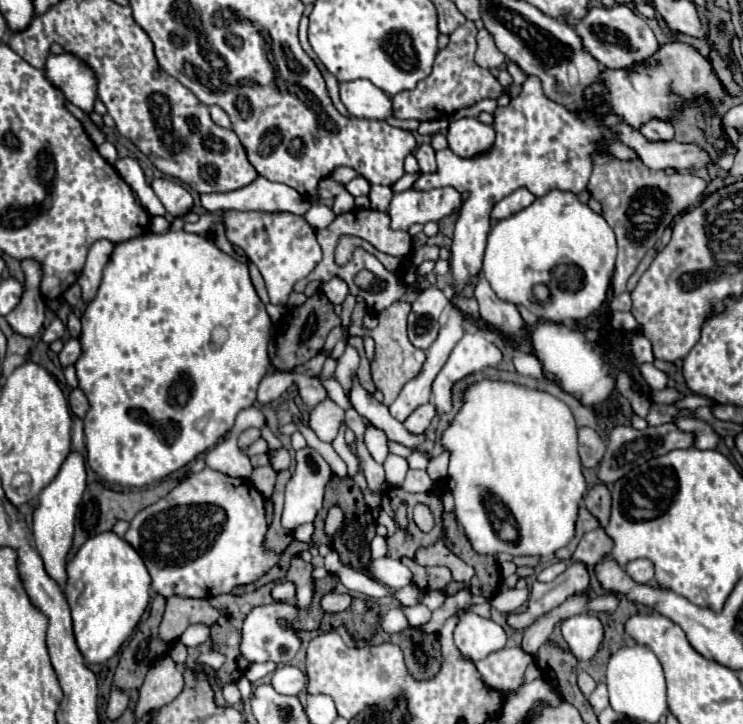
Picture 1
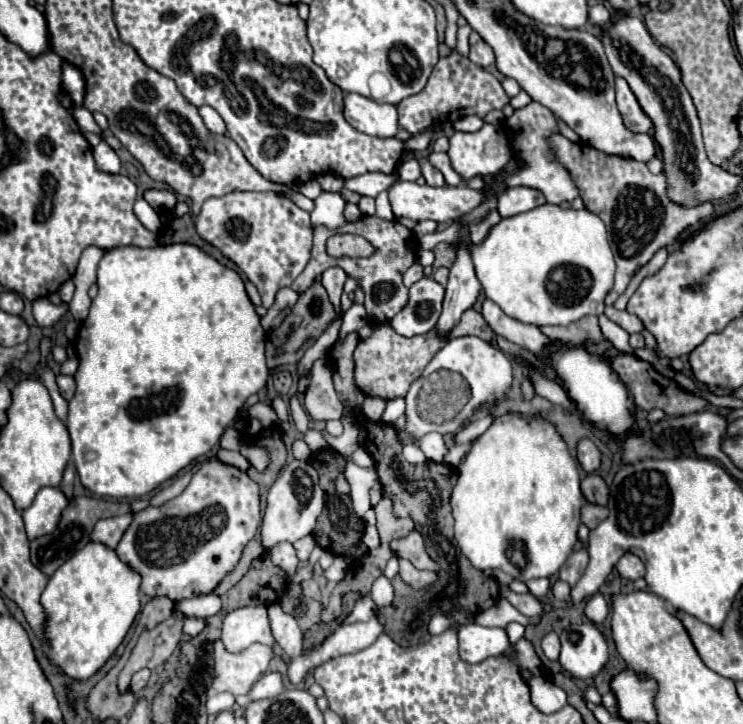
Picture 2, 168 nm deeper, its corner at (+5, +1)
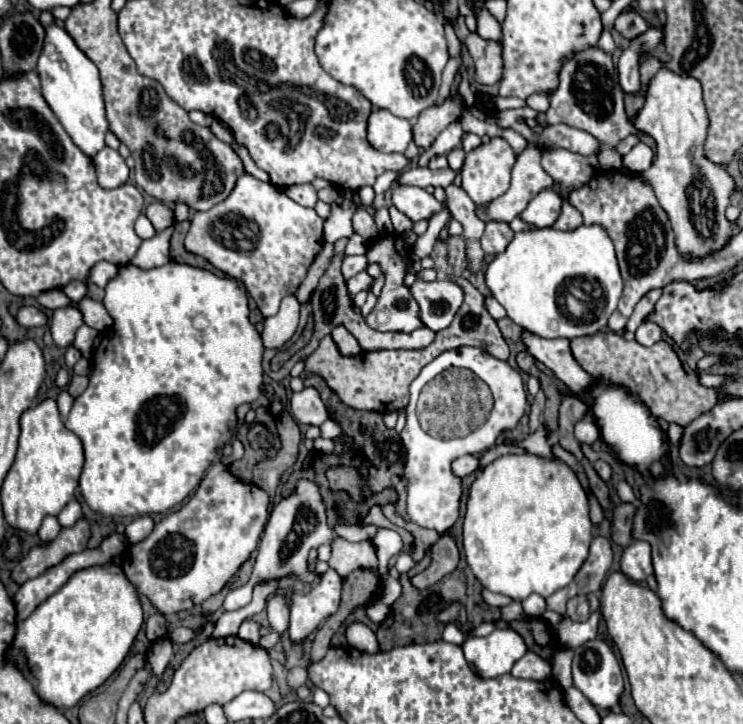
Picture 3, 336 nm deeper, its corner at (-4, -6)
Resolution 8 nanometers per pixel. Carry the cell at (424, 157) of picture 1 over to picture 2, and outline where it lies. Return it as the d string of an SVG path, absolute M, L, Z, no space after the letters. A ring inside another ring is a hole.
M421 158L419 162L421 162L423 178L427 180L429 186L445 186L445 178L443 178L443 174L441 174L437 168L433 168L433 166L427 162L427 158Z

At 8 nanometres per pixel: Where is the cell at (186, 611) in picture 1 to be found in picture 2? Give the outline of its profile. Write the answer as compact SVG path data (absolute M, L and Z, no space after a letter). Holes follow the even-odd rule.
M175 610L169 620L157 624L151 632L141 634L135 650L131 652L125 668L121 670L121 674L117 678L119 692L125 692L129 688L131 676L137 670L157 668L175 652L175 648L181 644L181 636L183 636L183 632L181 632L183 618L185 616Z

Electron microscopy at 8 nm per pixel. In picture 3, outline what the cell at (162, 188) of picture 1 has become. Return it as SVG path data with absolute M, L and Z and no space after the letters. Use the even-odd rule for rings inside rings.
M160 201L150 203L146 207L146 217L152 221L156 231L162 231L162 229L166 229L174 223L174 211L170 207L166 207L164 203L160 203Z

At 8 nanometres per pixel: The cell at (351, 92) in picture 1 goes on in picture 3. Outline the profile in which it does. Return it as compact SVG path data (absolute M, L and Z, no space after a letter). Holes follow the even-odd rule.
M372 109L368 117L368 143L382 153L404 153L412 141L408 119L392 115L388 109Z

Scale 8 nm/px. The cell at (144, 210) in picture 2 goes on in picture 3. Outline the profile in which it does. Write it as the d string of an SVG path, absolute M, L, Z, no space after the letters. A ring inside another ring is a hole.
M140 215L140 217L136 219L136 233L138 233L140 239L152 239L158 231L154 229L152 221L150 221L146 215Z

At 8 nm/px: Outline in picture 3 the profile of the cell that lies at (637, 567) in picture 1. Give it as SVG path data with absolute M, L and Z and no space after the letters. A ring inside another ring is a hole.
M634 541L624 549L622 555L622 573L636 581L636 583L644 583L650 575L652 575L652 561L650 561L650 545L642 543L642 541Z

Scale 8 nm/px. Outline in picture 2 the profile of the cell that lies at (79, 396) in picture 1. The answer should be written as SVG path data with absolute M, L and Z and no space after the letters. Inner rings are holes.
M59 374L57 376L57 386L59 386L59 392L61 392L61 396L65 400L71 400L73 398L73 394L75 394L75 380L73 380L73 376Z

